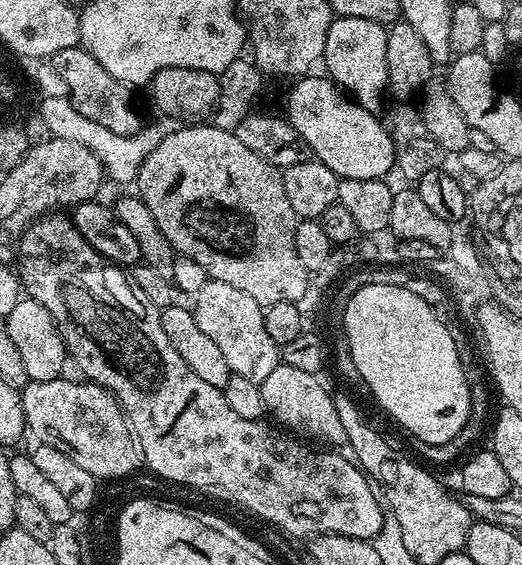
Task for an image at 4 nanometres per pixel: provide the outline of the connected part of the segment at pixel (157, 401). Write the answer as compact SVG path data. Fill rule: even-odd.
M53 211L33 221L24 230L19 238L19 241L21 240L20 249L18 245L20 283L23 292L27 296L34 298L38 303L42 303L46 307L46 311L50 311L50 315L62 335L64 346L68 348L71 364L76 364L84 372L81 374L87 380L110 390L115 395L116 402L124 408L124 414L128 416L128 426L132 428L132 436L136 438L136 444L140 447L140 456L143 464L145 466L149 465L164 481L173 481L176 485L189 485L190 488L197 489L198 492L205 493L208 497L217 497L220 501L229 501L232 505L241 505L246 512L253 513L256 517L261 517L261 522L267 523L269 526L275 526L276 529L292 539L296 539L296 537L308 539L321 533L337 533L338 535L346 535L363 541L372 541L373 538L376 538L379 535L380 528L383 526L386 509L378 496L377 490L374 488L373 482L369 480L364 470L359 465L348 463L342 459L342 455L337 451L325 451L323 448L313 447L275 424L272 424L273 426L267 425L267 420L242 419L242 415L237 415L230 408L230 403L226 403L223 389L210 387L210 383L205 383L199 375L194 375L190 371L190 367L186 367L182 355L178 355L178 351L174 351L174 346L170 344L170 339L166 339L166 331L162 331L160 310L154 305L146 304L136 286L132 284L129 274L121 266L105 261L103 255L98 251L94 251L94 247L90 247L88 240L78 232L75 220L71 216L63 217L64 215L63 212Z

